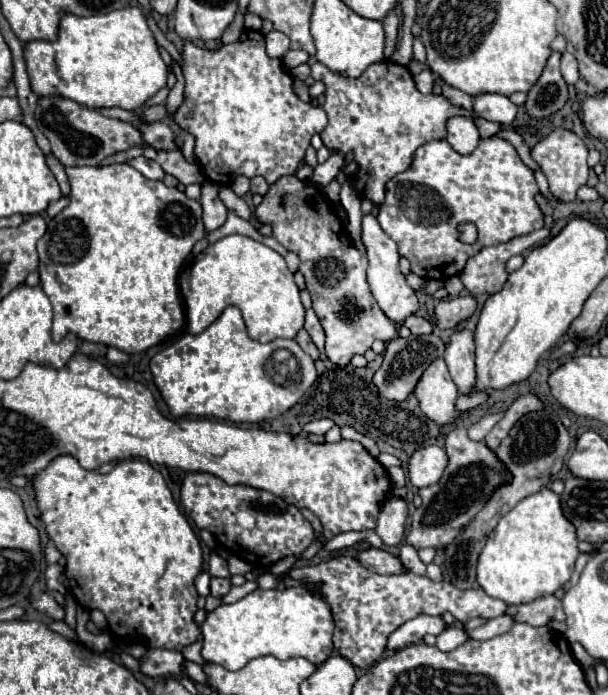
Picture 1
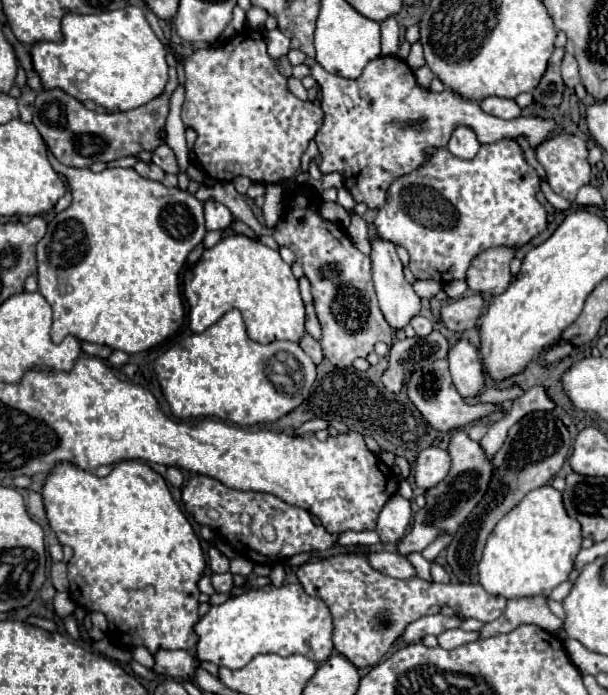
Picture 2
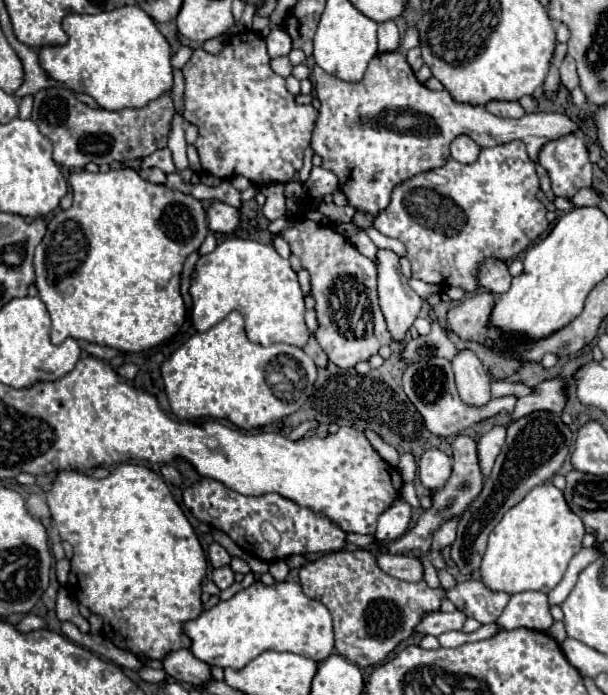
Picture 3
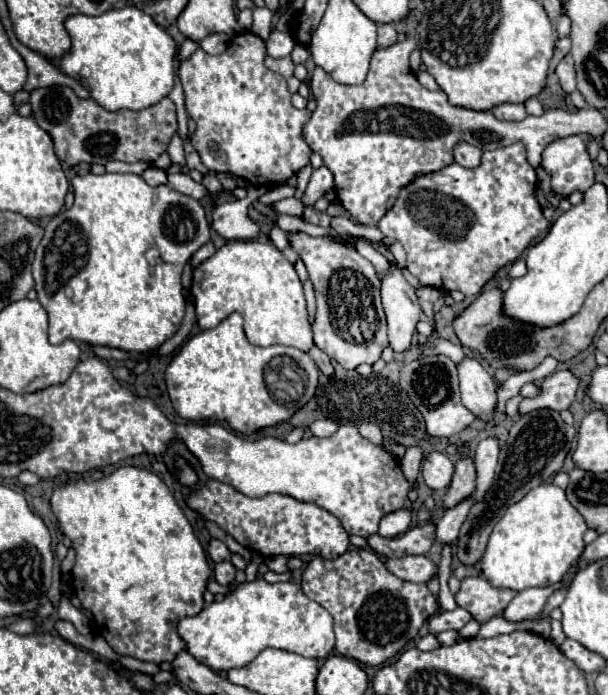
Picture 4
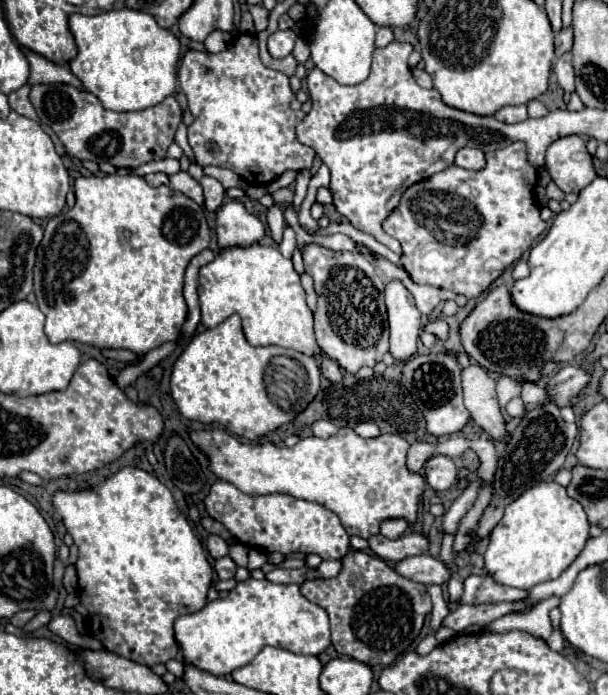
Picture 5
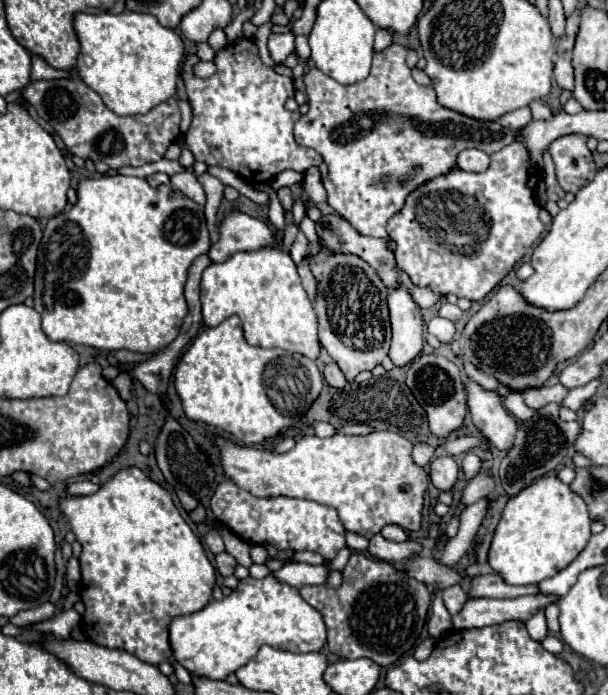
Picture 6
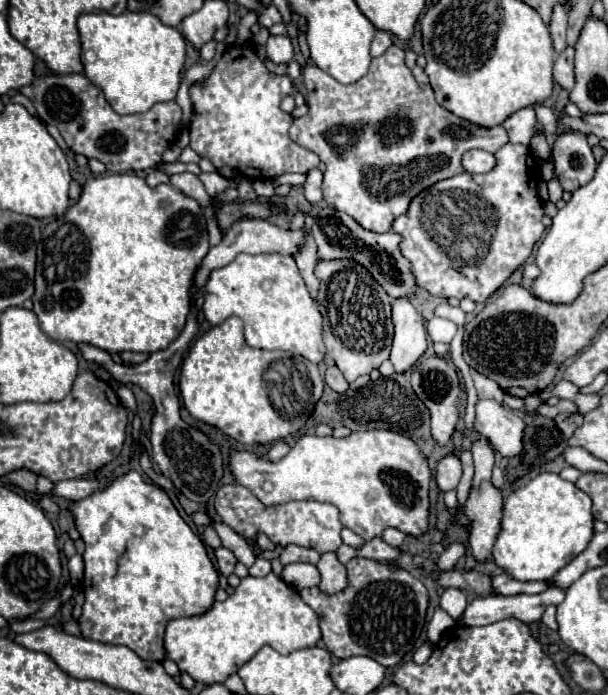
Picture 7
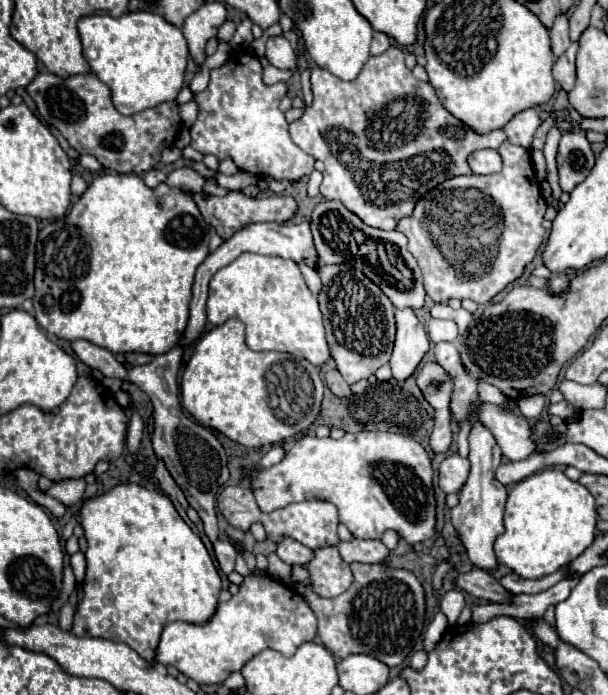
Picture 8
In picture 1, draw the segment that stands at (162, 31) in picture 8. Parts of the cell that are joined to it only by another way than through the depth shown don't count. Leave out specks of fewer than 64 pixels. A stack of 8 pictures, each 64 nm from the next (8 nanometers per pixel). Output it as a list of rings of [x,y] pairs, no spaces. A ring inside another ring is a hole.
[[[122,8],[108,14],[96,14],[80,18],[74,14],[64,14],[60,20],[60,32],[54,42],[32,40],[24,46],[24,62],[30,78],[30,88],[38,96],[60,96],[78,102],[86,108],[124,108],[136,110],[146,100],[150,100],[160,88],[166,86],[168,66],[158,54],[158,44],[140,8]]]

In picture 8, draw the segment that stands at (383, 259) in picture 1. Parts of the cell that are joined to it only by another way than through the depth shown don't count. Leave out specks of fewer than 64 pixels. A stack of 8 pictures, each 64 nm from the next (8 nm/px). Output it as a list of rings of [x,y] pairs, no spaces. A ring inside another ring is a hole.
[[[396,308],[396,342],[390,358],[396,380],[406,380],[428,352],[428,332],[412,308]]]

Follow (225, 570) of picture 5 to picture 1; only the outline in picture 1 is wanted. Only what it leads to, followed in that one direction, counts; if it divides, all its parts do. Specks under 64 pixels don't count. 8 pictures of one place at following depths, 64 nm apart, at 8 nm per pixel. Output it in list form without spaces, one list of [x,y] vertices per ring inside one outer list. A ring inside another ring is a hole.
[[[212,578],[212,582],[210,582],[210,594],[214,598],[222,598],[224,594],[230,592],[230,588],[232,588],[232,584],[228,578]]]

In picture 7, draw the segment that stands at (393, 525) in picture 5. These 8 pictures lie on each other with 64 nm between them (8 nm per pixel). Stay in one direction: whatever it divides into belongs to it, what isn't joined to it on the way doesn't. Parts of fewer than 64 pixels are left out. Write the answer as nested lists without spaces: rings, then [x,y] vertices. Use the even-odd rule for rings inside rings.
[[[386,528],[386,530],[384,530],[384,540],[386,540],[390,546],[400,546],[400,544],[404,542],[404,538],[406,538],[406,534],[400,532],[400,530],[396,530],[396,528]]]

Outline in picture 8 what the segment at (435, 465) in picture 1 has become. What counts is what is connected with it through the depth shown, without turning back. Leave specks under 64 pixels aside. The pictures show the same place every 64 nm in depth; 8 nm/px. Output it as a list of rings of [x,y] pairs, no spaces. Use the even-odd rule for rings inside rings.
[[[458,454],[448,456],[442,464],[440,464],[440,472],[438,472],[438,484],[440,488],[450,494],[450,492],[460,492],[460,488],[464,486],[466,478],[470,472],[470,462],[460,458]]]

